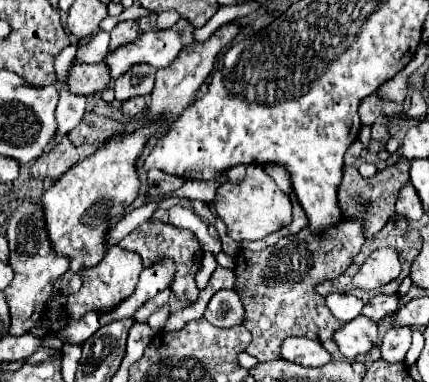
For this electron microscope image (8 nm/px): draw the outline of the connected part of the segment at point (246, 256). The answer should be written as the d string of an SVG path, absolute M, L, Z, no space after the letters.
M343 219L319 235L313 233L309 227L305 227L295 235L281 237L273 247L265 247L263 251L241 249L235 255L237 267L233 271L235 271L235 277L239 277L239 281L235 283L235 289L239 291L239 297L245 307L243 325L253 335L253 341L245 351L254 357L263 357L263 361L277 361L277 359L281 359L281 343L287 337L299 335L299 337L309 337L309 339L315 339L321 343L333 339L333 335L341 327L341 323L331 315L331 311L325 303L325 297L319 295L315 291L315 287L327 279L335 279L343 271L347 271L347 267L353 263L355 255L363 247L363 243L365 243L363 225L353 219Z

